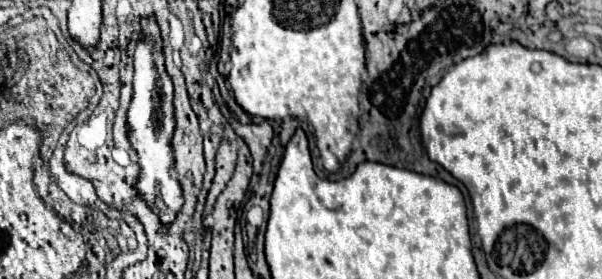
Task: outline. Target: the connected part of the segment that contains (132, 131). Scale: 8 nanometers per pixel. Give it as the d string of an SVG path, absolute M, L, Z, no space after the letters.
M155 16L141 18L141 40L135 48L135 78L133 78L133 100L127 110L127 138L131 148L139 158L139 176L133 184L137 198L145 200L145 204L159 216L163 226L171 226L177 212L183 206L183 192L179 180L173 174L173 148L171 138L175 130L173 118L173 82L165 68L163 56L163 38L159 32L159 24Z

